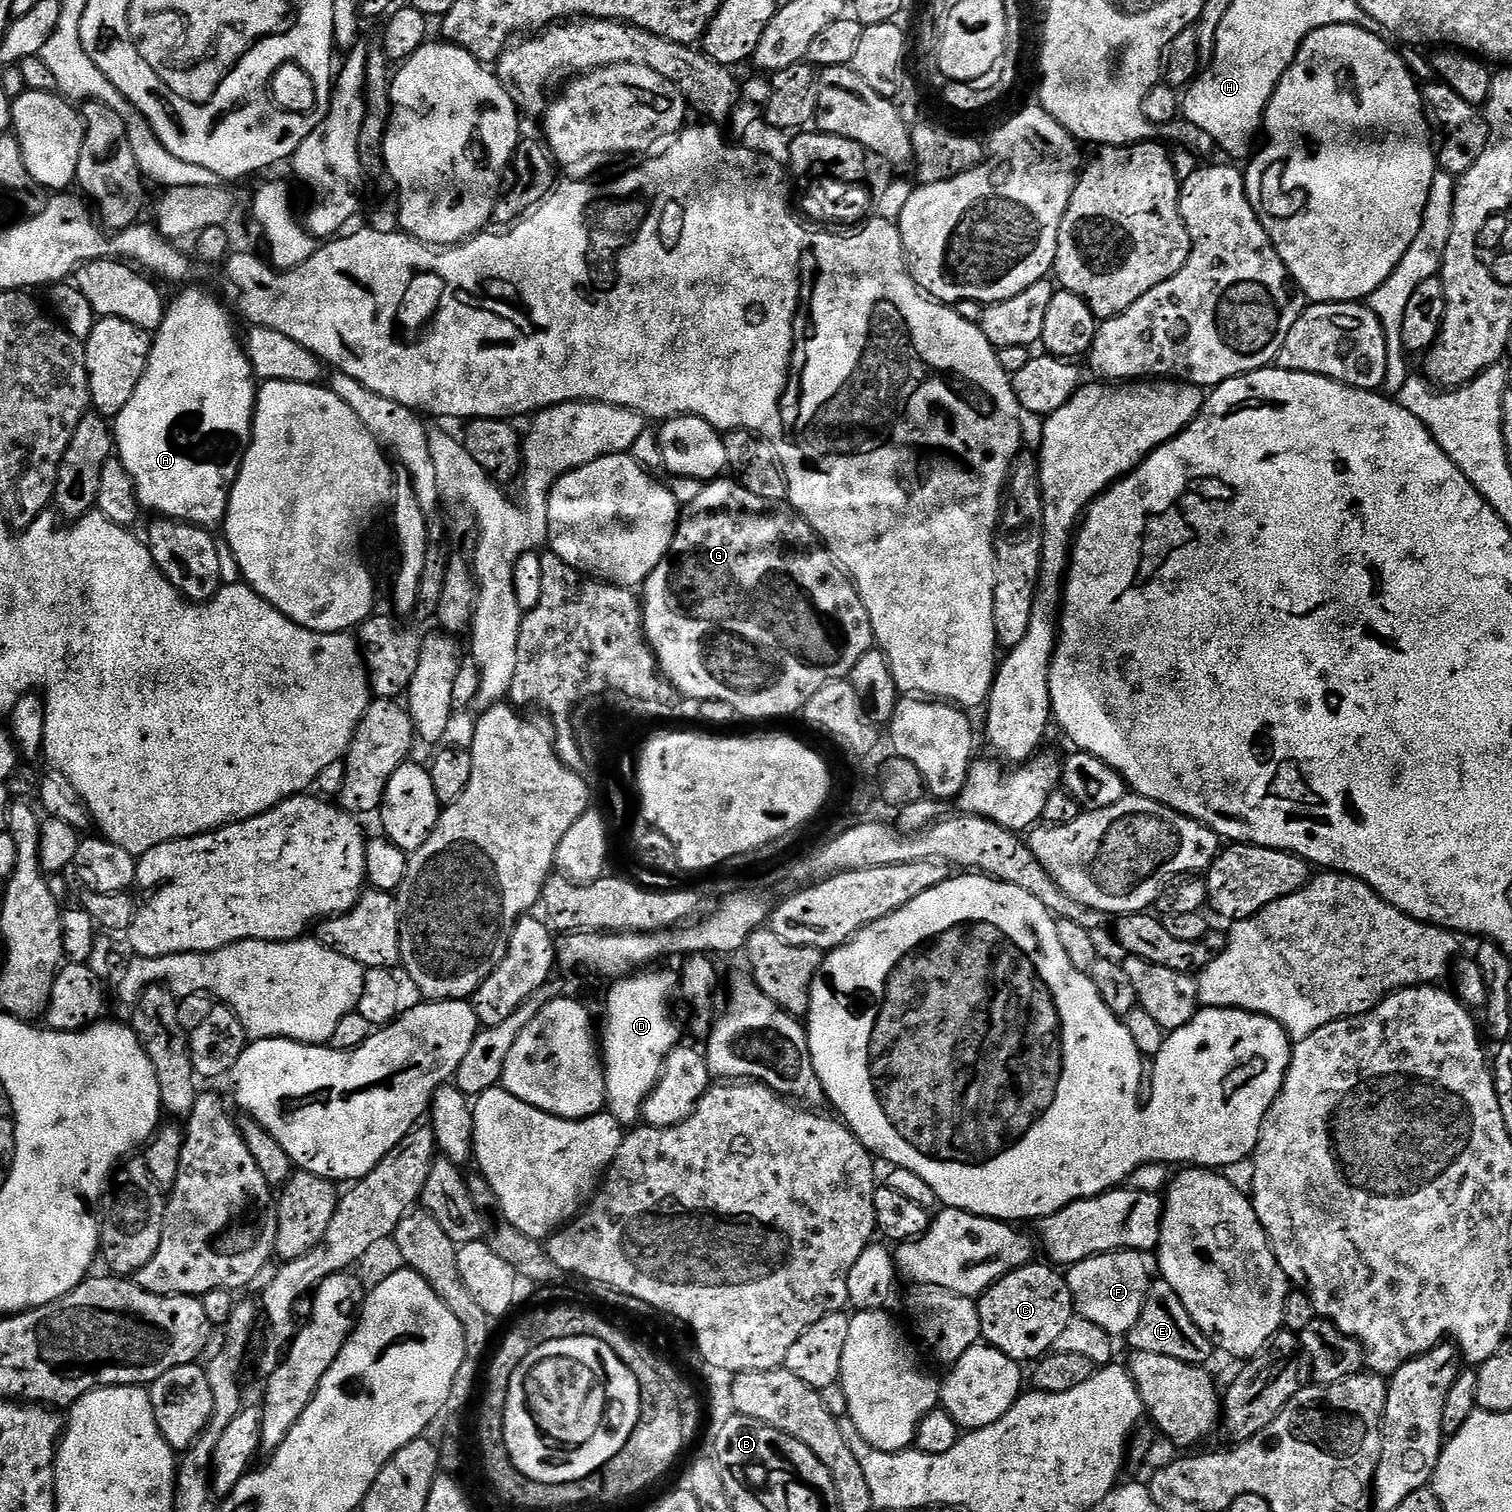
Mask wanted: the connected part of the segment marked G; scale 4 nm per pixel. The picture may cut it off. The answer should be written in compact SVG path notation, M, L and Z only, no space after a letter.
M717 478L705 483L702 494L694 502L683 505L680 519L676 522L676 533L667 554L648 575L642 585L642 607L644 610L644 638L651 646L656 662L668 681L675 686L685 701L721 700L734 706L737 717L749 716L752 720L768 720L771 716L792 716L799 713L826 686L828 680L845 679L862 658L873 647L874 637L870 626L870 614L858 594L852 577L837 564L831 552L824 547L816 531L802 519L800 513L787 502L758 498L750 494L732 478Z

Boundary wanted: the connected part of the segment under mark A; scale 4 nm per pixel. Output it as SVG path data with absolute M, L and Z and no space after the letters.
M188 288L181 296L176 296L173 300L171 297L170 303L164 309L164 321L155 329L152 353L148 355L148 365L134 390L134 398L130 398L130 402L126 402L126 406L114 418L114 448L134 482L141 509L153 508L161 517L201 526L219 525L228 512L228 493L232 490L236 475L240 473L240 461L244 459L248 443L252 441L252 416L256 413L258 391L257 381L252 374L252 363L248 361L248 353L242 347L241 337L236 337L236 324L232 321L233 313L229 305L219 295L217 296L204 288Z

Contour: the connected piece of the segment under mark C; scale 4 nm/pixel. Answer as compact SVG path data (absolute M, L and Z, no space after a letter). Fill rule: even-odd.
M1033 1262L1008 1272L978 1297L976 1309L983 1343L1002 1350L1002 1354L1017 1362L1035 1362L1047 1356L1074 1315L1067 1279L1061 1273L1059 1276L1055 1267L1044 1264Z

